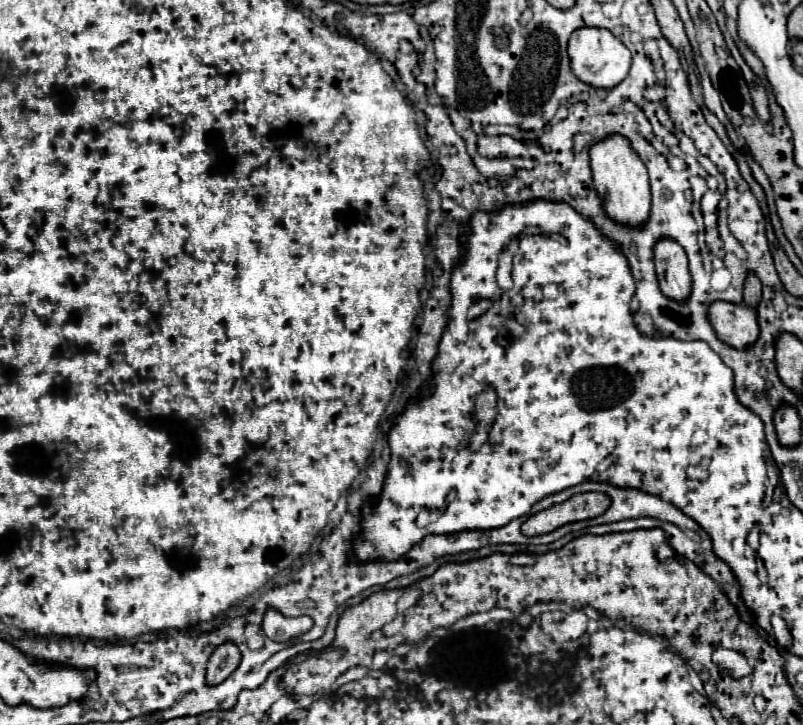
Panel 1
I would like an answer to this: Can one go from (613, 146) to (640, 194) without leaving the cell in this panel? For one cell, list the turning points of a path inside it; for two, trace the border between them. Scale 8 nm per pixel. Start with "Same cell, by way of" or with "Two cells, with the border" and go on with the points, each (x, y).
Same cell, by way of (634, 195)

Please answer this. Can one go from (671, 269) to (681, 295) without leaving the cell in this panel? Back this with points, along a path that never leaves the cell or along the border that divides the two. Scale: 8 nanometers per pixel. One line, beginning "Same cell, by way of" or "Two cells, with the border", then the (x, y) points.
Same cell, by way of (673, 284)

